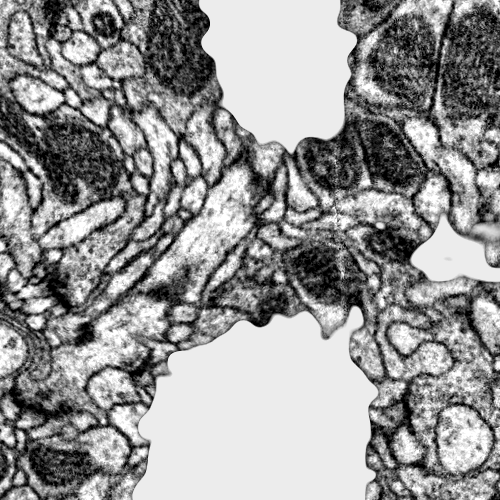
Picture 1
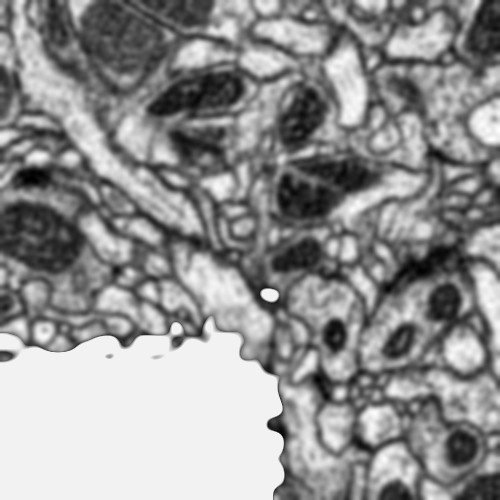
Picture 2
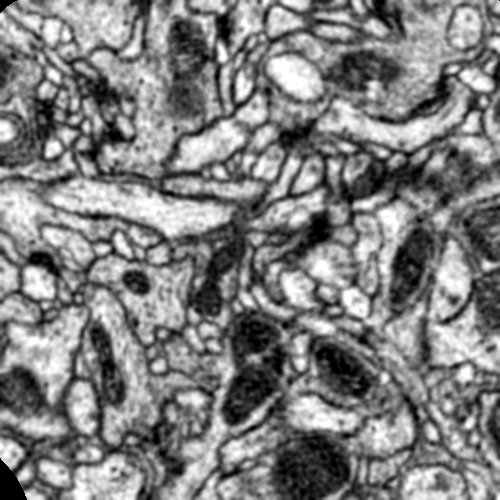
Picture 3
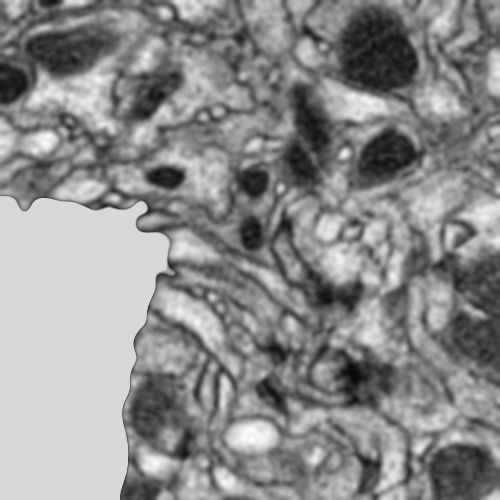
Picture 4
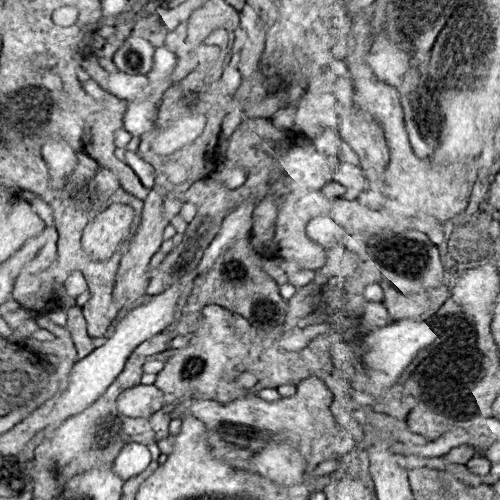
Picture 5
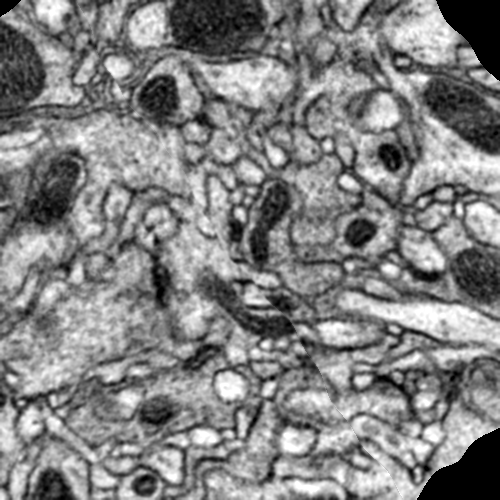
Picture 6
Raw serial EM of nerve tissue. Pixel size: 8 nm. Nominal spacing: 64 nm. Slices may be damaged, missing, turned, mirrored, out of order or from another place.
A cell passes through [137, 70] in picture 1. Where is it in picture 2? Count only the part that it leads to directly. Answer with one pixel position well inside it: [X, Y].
[36, 293]

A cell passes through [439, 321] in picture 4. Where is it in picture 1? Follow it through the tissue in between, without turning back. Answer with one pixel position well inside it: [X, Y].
[467, 202]

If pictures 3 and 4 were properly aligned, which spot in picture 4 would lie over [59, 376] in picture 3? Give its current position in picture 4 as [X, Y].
[101, 73]

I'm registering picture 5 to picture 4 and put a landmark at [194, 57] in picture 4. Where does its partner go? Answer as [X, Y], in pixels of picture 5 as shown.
[312, 448]

